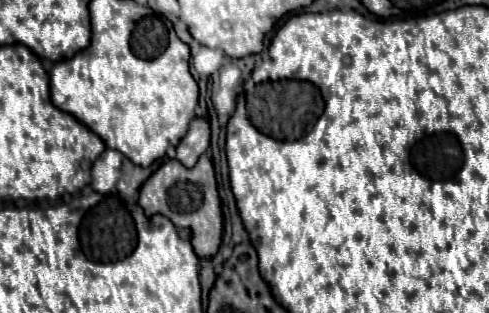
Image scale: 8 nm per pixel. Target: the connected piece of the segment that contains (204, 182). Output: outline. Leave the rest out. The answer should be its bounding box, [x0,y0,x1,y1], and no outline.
[139,153,223,259]

